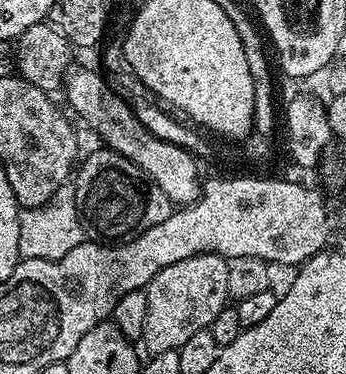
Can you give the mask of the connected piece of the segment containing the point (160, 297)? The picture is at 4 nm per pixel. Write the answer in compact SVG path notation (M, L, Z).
M203 250L186 260L178 260L167 268L161 268L150 277L151 285L145 288L147 294L147 317L141 337L141 344L148 348L148 353L173 352L183 347L189 340L194 340L217 318L217 314L228 303L227 270L229 264L224 257L211 250Z

